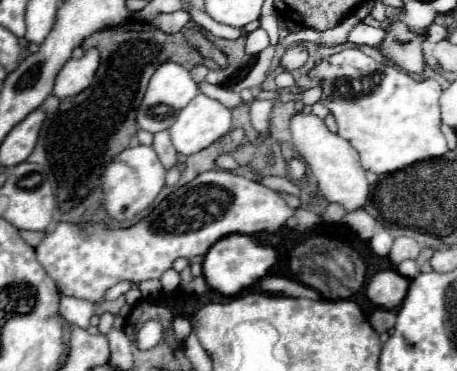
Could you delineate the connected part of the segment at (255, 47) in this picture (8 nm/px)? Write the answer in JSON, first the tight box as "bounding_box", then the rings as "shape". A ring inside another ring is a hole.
{"bounding_box":[245,29,269,57],"shape":[[[255,29],[247,35],[247,43],[245,43],[245,53],[249,57],[261,53],[265,47],[269,47],[269,37],[267,37],[267,31],[265,29]]]}

